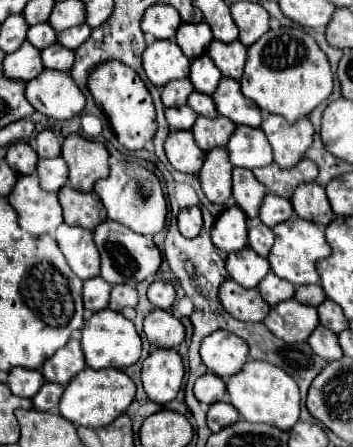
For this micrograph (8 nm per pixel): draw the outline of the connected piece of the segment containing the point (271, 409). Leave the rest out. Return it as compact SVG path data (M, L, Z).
M247 361L243 369L227 381L227 393L229 403L239 411L241 419L249 423L267 423L281 431L291 431L299 421L301 397L295 379L267 361Z

